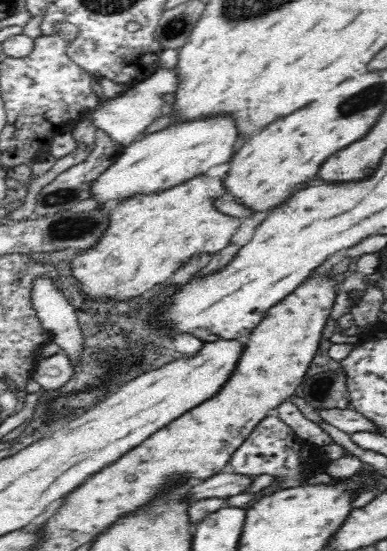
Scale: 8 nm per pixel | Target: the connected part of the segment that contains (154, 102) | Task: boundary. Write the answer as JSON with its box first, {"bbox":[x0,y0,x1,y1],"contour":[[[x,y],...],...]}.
{"bbox":[91,68,177,149],"contour":[[[158,68],[152,71],[146,79],[142,79],[135,83],[129,92],[126,92],[119,98],[110,100],[107,104],[98,104],[91,112],[93,124],[108,133],[114,144],[118,144],[120,148],[125,149],[135,139],[140,138],[142,131],[156,119],[162,115],[166,103],[162,100],[162,95],[170,95],[177,89],[177,69]]]}

